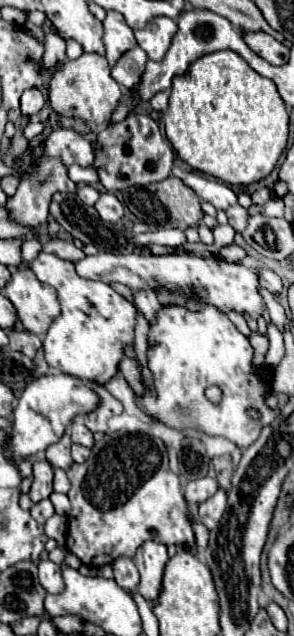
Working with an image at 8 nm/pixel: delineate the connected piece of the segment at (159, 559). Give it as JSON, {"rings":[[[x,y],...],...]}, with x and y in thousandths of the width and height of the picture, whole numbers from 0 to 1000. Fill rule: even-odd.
{"rings":[[[493,854],[486,860],[473,860],[452,882],[459,882],[473,904],[480,904],[480,914],[473,914],[473,923],[466,923],[473,932],[507,948],[527,948],[541,932],[548,932],[561,888],[575,882],[568,860],[548,860],[548,854]]]}

